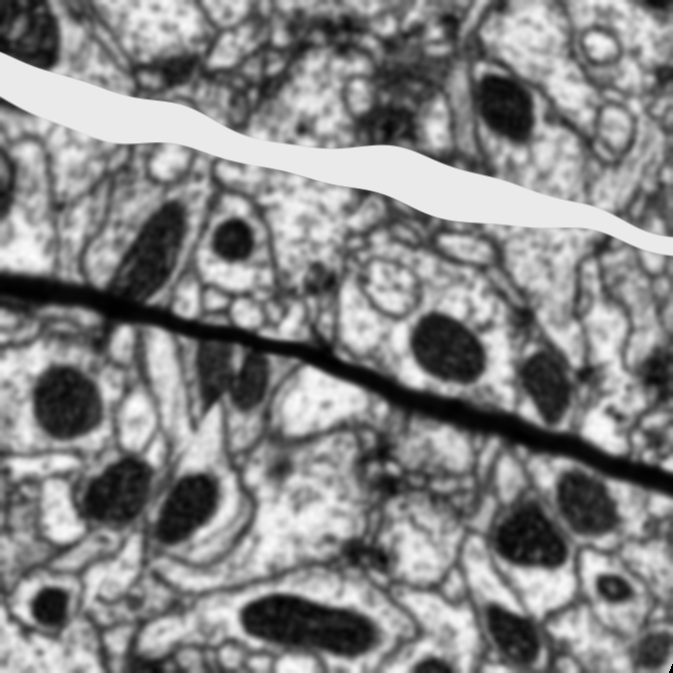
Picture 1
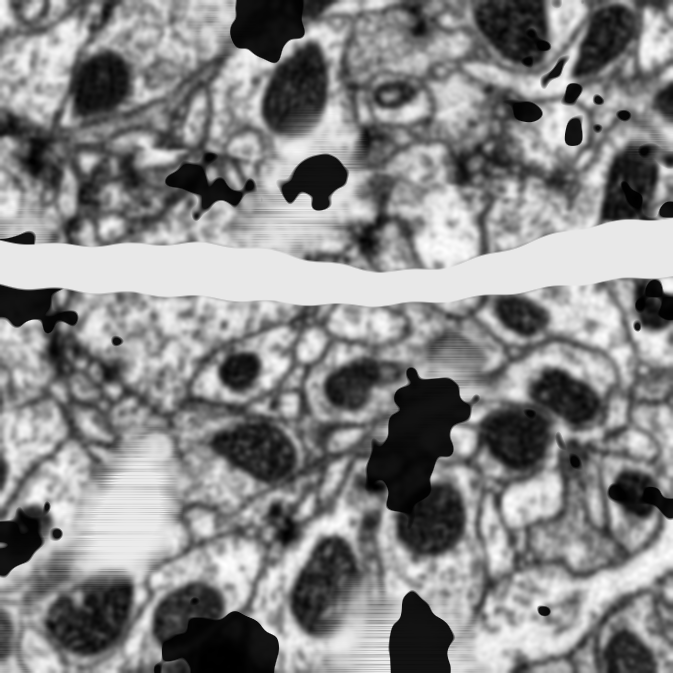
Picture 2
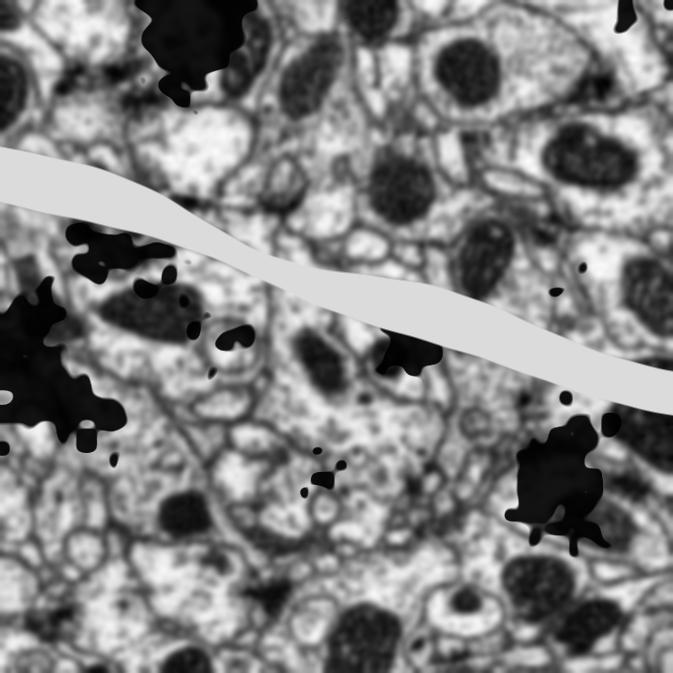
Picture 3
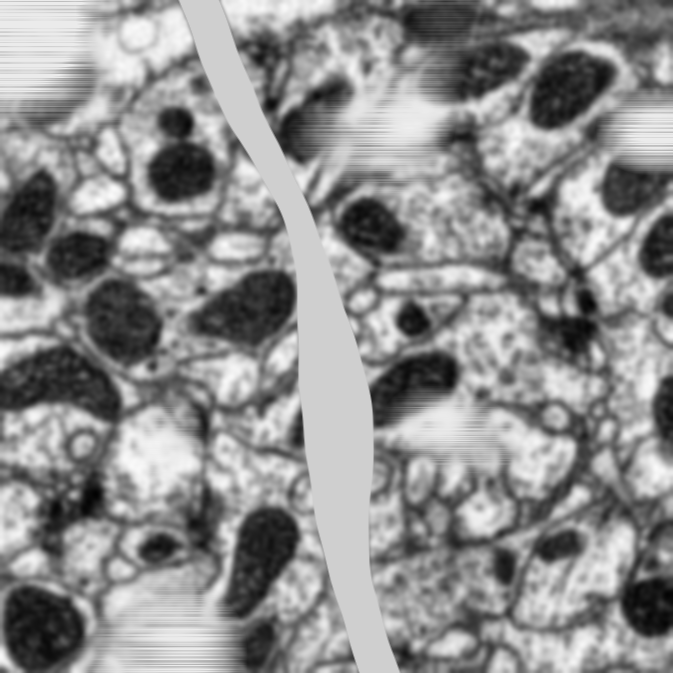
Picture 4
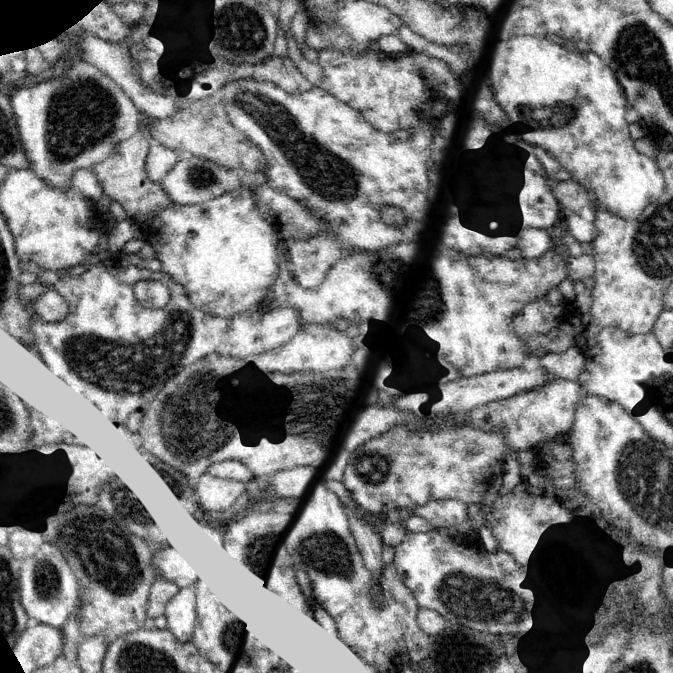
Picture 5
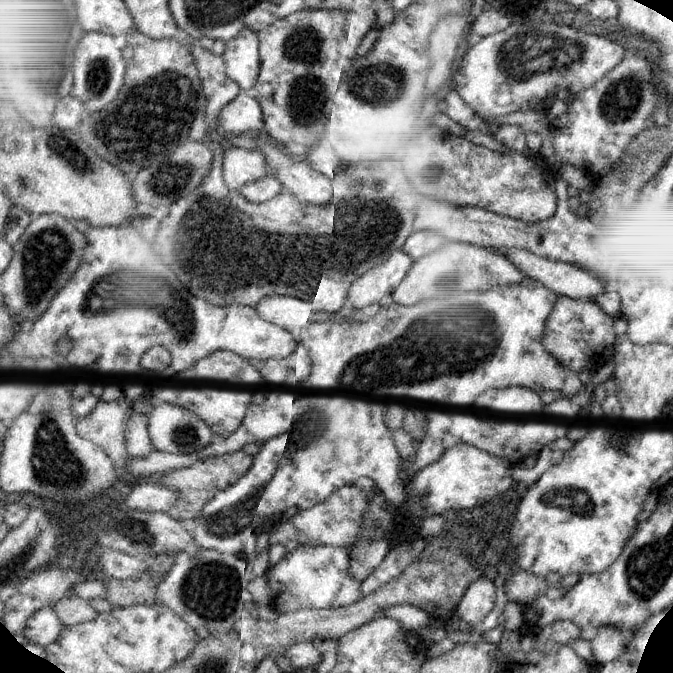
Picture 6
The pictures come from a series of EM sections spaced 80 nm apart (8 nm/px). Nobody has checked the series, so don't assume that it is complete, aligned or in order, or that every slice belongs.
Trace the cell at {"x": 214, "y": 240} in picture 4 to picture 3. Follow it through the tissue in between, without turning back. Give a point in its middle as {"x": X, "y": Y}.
{"x": 450, "y": 145}

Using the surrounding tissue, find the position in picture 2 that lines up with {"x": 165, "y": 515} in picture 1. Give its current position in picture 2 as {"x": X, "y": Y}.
{"x": 561, "y": 404}

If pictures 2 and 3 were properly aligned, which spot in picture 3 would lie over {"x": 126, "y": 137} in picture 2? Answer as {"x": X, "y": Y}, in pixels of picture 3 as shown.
{"x": 232, "y": 476}

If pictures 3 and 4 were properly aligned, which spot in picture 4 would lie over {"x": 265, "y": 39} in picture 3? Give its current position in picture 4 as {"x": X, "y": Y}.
{"x": 74, "y": 362}

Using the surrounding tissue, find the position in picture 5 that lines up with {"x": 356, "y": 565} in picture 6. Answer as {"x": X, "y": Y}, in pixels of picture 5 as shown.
{"x": 385, "y": 50}

